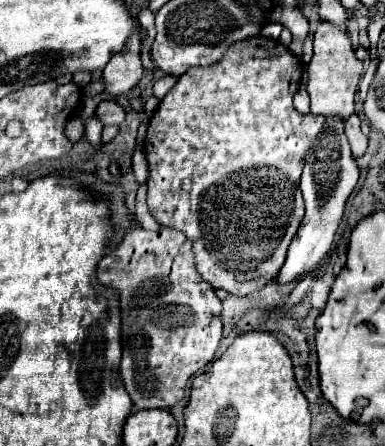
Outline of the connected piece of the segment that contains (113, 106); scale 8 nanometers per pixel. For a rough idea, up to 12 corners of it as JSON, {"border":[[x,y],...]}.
{"border":[[103,99],[95,117],[103,125],[119,125],[125,111],[117,101]]}

